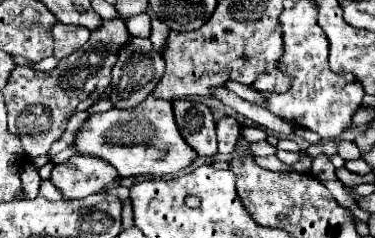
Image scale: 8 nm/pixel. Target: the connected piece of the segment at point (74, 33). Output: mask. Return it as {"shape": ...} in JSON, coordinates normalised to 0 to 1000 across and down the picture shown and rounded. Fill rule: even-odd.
{"shape":[[[149,97],[139,113],[139,155],[144,155],[144,239],[165,248],[208,214],[240,164],[240,130],[224,113]]]}

